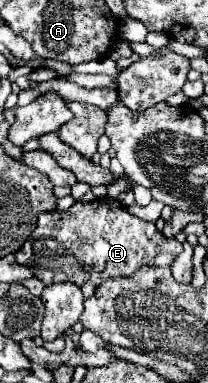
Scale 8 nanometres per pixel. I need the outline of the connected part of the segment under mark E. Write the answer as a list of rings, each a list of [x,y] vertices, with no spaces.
[[[102,198],[92,202],[76,202],[66,212],[44,212],[38,216],[38,226],[24,242],[24,246],[16,252],[16,262],[24,266],[32,266],[34,276],[40,278],[44,284],[60,284],[60,282],[74,282],[82,286],[84,282],[94,282],[100,286],[110,278],[124,278],[132,276],[142,266],[172,266],[174,258],[182,252],[182,244],[176,238],[166,238],[154,222],[140,220],[138,216],[130,214],[118,200]]]

